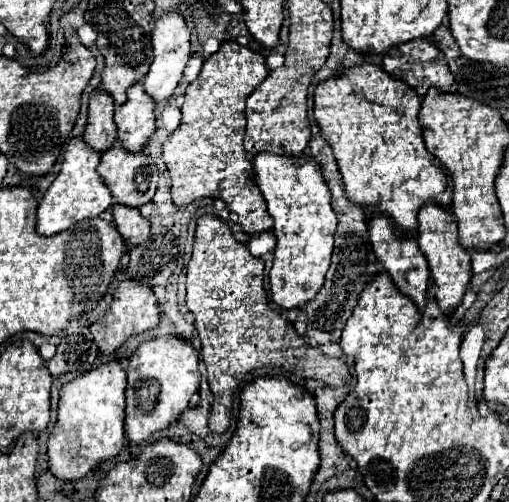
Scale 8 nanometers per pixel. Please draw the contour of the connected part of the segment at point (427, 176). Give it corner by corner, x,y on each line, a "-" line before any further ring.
372,63
352,65
342,73
318,83
314,91
314,115
322,129
322,137
330,143
338,161
346,195
350,201
360,203
368,213
384,213
394,223
398,233
414,235
418,227
418,211
426,201
438,201
442,207
452,205
452,185
440,161
428,153
422,127
418,123
420,97
402,79
386,73

